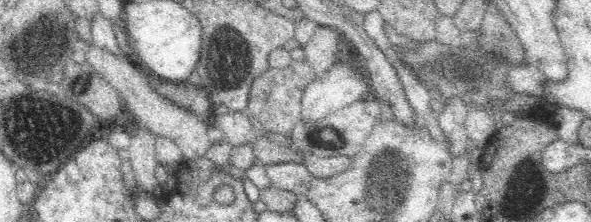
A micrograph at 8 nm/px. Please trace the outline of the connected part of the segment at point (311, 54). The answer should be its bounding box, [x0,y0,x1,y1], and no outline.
[306,27,342,74]

